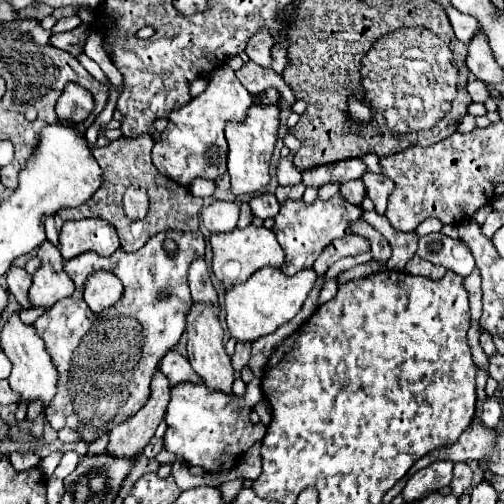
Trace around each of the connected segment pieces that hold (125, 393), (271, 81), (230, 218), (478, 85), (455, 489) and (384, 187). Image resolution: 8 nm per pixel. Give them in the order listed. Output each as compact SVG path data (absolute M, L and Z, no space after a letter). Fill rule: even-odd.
M166 230L152 236L132 254L122 248L112 256L84 252L64 262L64 270L72 276L76 290L70 298L46 310L34 324L58 368L58 394L44 411L56 431L66 426L78 428L86 442L94 442L98 434L106 430L108 424L114 426L114 420L126 414L126 410L130 410L128 416L132 416L146 404L158 362L178 344L186 328L186 314L192 306L188 268L200 256L204 256L204 238L200 232ZM164 238L172 238L178 244L178 254L168 256L162 250ZM92 270L108 270L124 284L122 300L100 314L88 310L82 298L84 280ZM160 290L170 290L170 296L158 300L156 294Z
M252 60L250 62L244 62L244 66L238 70L238 78L242 80L242 84L248 88L250 94L260 94L268 88L274 88L278 90L278 94L288 102L288 104L294 104L294 94L292 94L292 88L284 82L282 74L276 74L272 68L262 68L258 64L254 64Z
M212 202L202 210L202 224L212 232L212 234L222 234L222 232L232 232L236 228L240 214L240 206L236 202Z
M470 78L470 82L468 82L468 94L472 96L474 102L482 102L482 104L490 98L490 92L488 92L486 84L476 80L476 78Z
M454 464L454 478L450 482L450 490L454 496L462 496L472 484L472 470L468 464Z
M368 172L364 178L364 184L366 184L366 192L368 192L368 198L374 202L376 210L380 214L386 212L386 202L390 198L390 194L394 192L394 182L382 174L372 174Z

